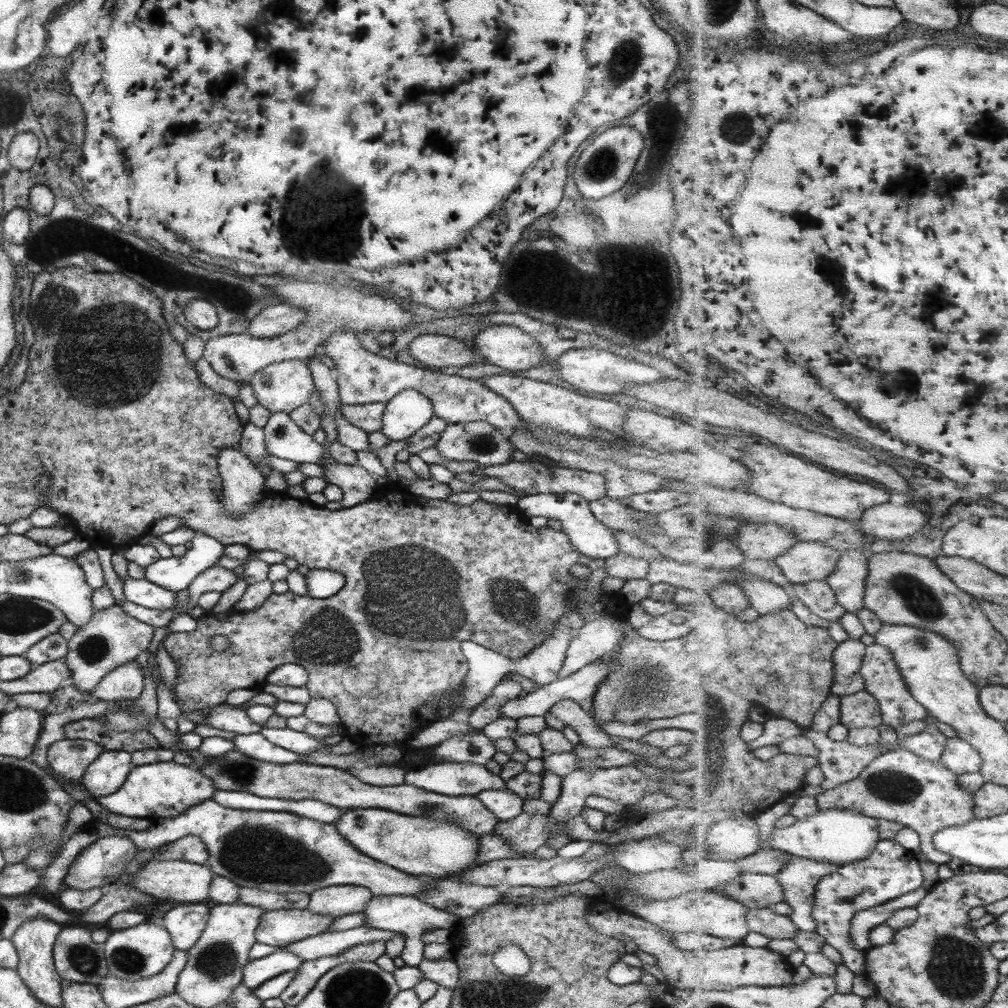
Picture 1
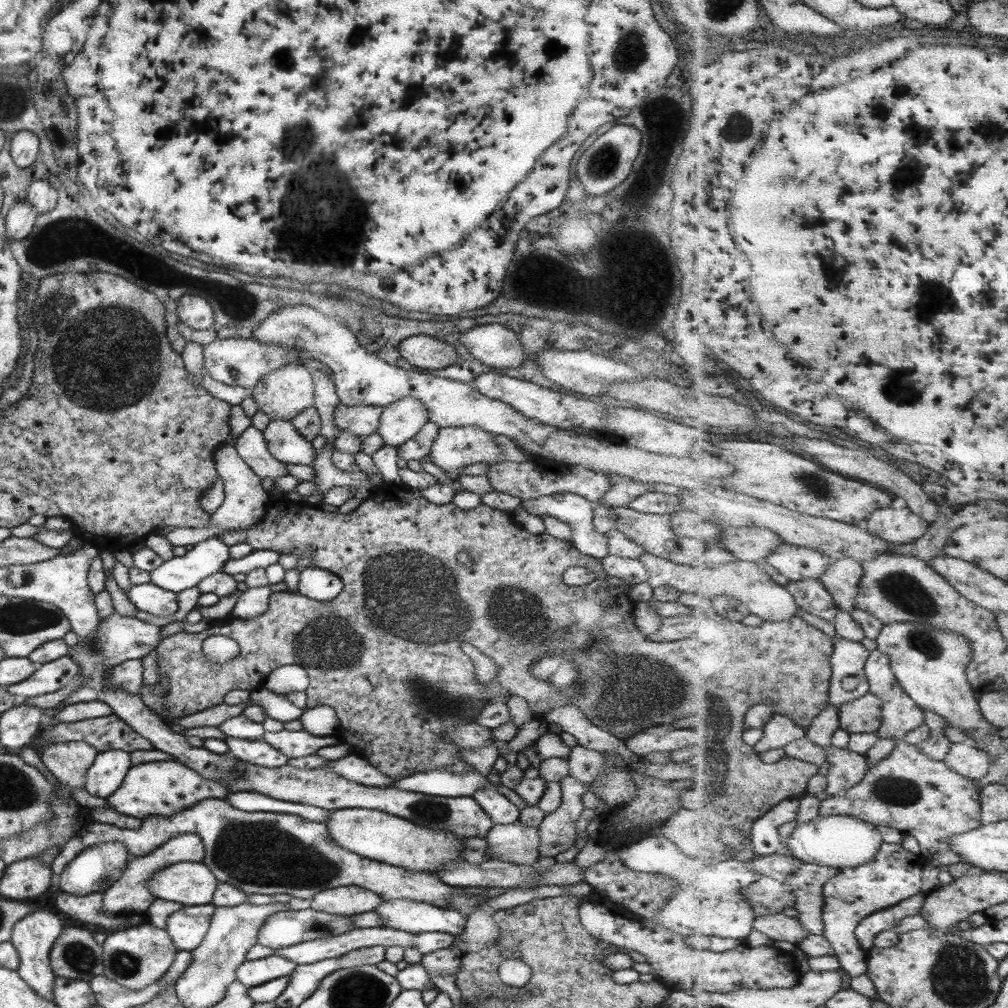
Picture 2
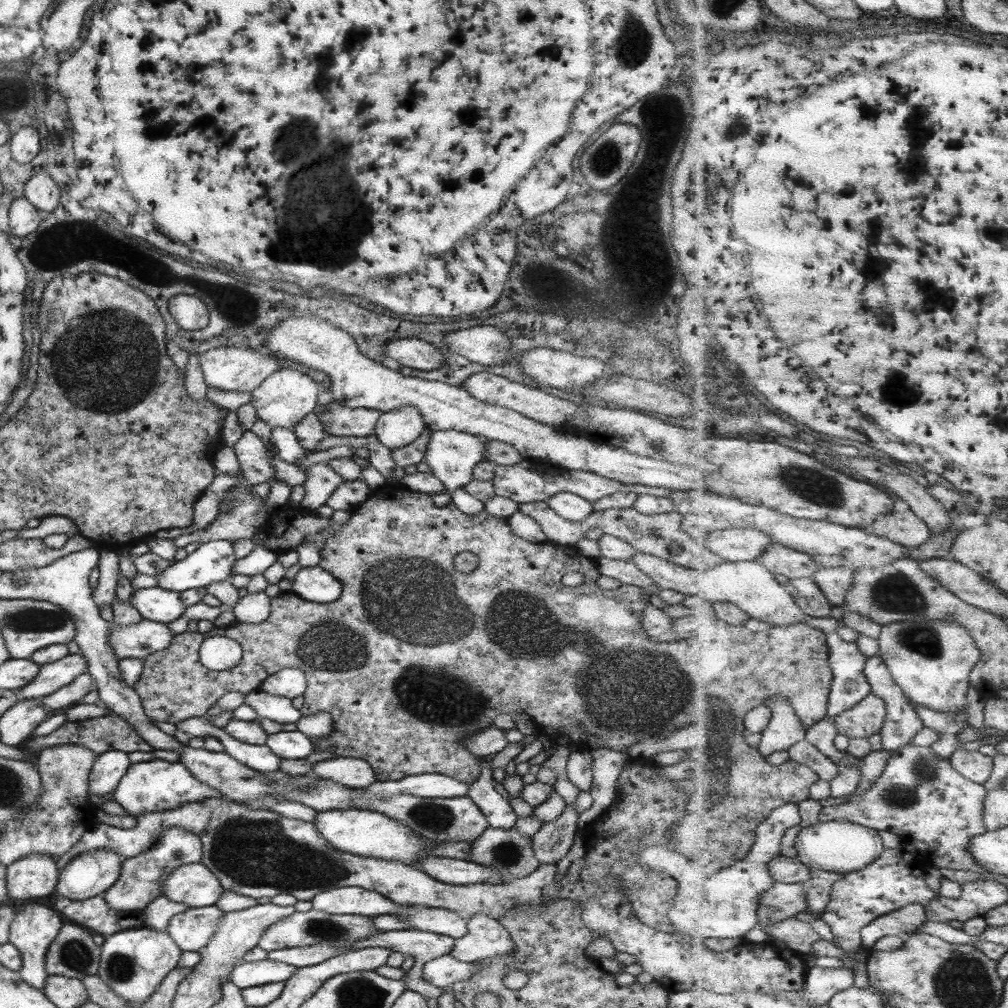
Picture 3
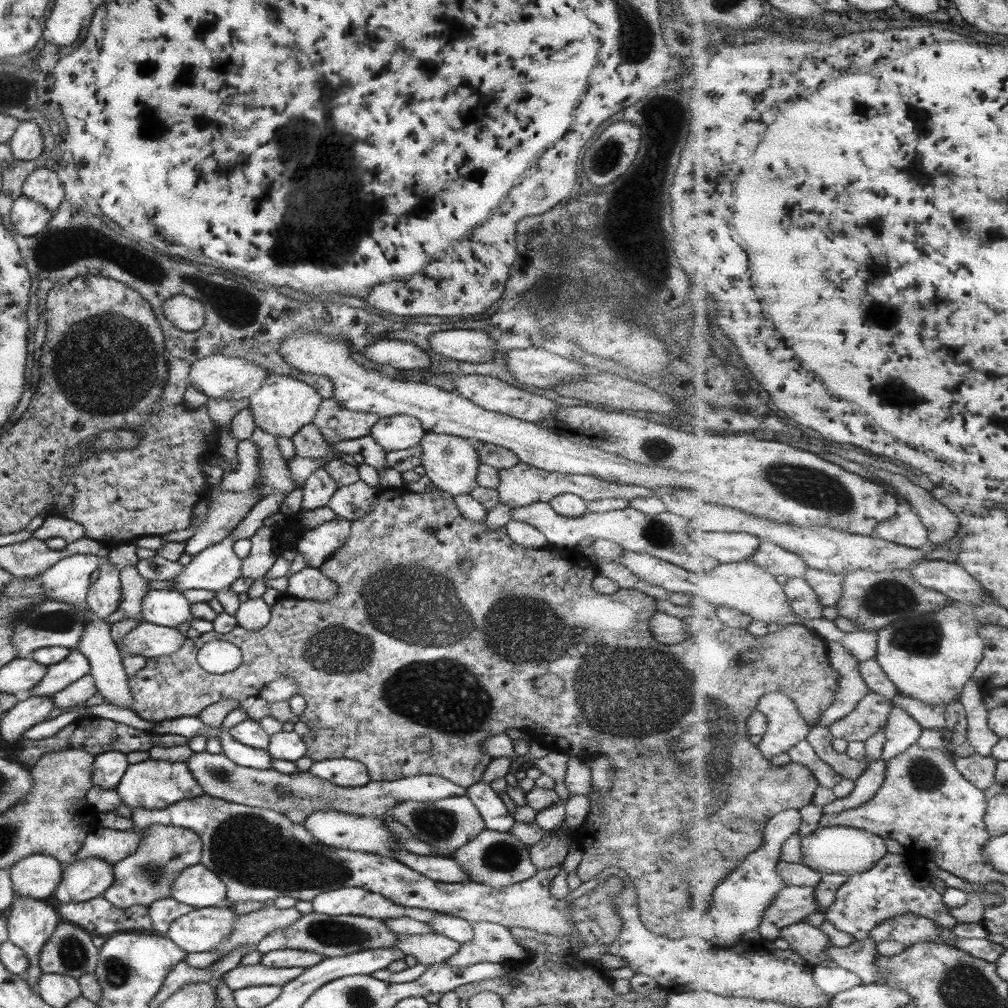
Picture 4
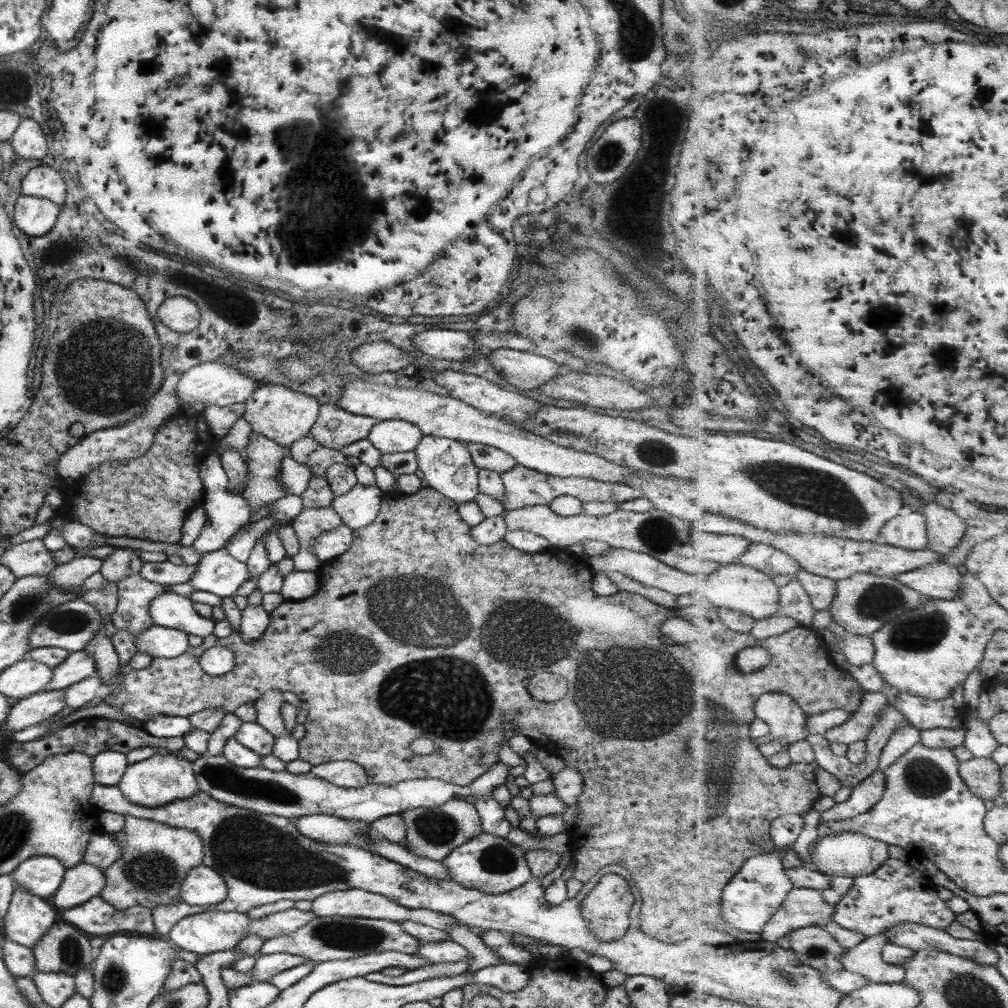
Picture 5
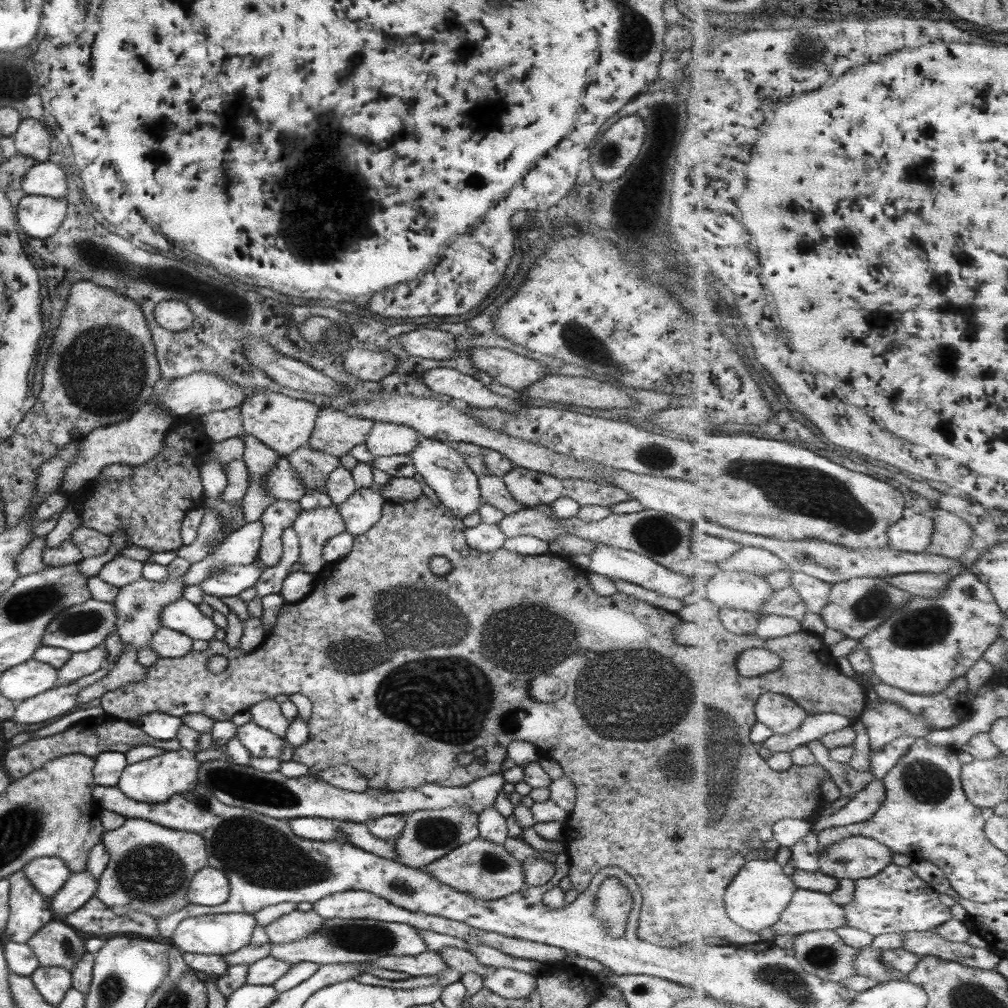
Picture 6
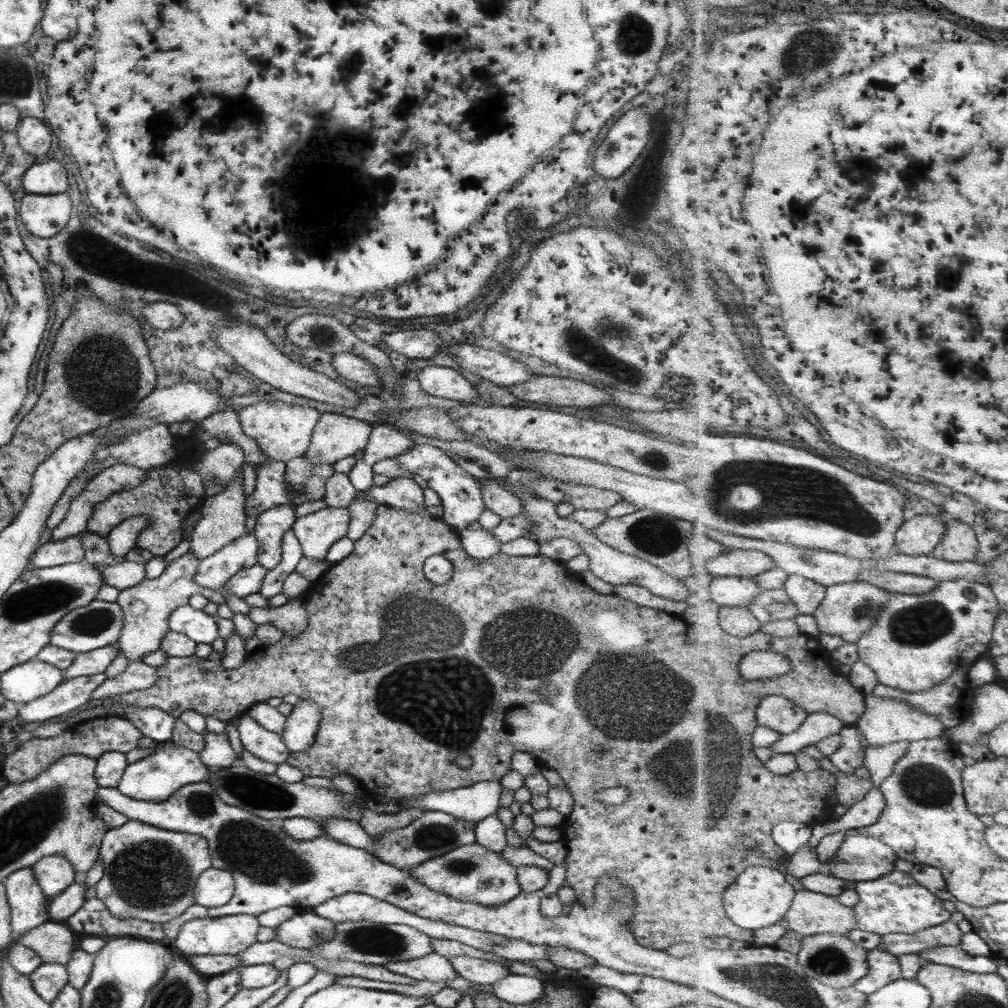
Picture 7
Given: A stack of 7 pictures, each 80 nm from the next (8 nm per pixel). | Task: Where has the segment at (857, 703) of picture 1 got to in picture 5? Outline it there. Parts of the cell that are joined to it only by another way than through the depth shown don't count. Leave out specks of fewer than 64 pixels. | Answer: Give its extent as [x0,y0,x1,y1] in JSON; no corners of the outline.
[824,691,891,744]

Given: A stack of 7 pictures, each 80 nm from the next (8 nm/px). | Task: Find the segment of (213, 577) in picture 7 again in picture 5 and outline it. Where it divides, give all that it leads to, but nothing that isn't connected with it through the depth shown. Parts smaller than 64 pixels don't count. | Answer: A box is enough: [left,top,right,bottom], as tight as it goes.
[138,516,274,585]

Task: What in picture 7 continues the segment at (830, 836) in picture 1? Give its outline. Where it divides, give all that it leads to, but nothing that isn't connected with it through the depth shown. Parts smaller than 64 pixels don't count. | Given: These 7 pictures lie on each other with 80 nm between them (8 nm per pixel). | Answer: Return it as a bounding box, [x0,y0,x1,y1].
[827,832,897,881]

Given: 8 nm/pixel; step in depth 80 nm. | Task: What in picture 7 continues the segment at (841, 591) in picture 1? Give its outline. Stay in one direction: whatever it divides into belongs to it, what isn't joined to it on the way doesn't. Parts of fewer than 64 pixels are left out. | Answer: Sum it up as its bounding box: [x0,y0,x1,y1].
[784,575,828,615]

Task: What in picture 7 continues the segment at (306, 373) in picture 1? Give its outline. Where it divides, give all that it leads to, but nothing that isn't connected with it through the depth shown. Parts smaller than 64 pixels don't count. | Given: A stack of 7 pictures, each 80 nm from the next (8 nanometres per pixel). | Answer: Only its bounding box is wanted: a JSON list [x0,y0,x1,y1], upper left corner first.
[237,400,319,462]

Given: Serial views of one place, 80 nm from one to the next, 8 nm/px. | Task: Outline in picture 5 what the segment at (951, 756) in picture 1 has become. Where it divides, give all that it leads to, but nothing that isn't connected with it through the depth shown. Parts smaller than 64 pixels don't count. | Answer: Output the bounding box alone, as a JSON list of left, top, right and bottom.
[960,758,1001,802]

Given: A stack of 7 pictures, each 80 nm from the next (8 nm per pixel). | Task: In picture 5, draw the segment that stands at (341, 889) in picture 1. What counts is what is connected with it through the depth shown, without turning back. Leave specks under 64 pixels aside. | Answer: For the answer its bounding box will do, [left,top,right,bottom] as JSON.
[310,888,460,930]

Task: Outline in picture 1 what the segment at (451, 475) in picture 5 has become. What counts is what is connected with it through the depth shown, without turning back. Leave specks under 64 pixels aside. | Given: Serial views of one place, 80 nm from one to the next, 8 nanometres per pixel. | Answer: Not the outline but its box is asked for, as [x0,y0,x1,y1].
[434,421,513,467]

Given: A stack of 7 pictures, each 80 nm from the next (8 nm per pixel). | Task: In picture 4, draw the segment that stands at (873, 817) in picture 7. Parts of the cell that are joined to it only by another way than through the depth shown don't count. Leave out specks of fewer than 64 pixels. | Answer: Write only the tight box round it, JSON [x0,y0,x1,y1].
[824,759,887,813]

